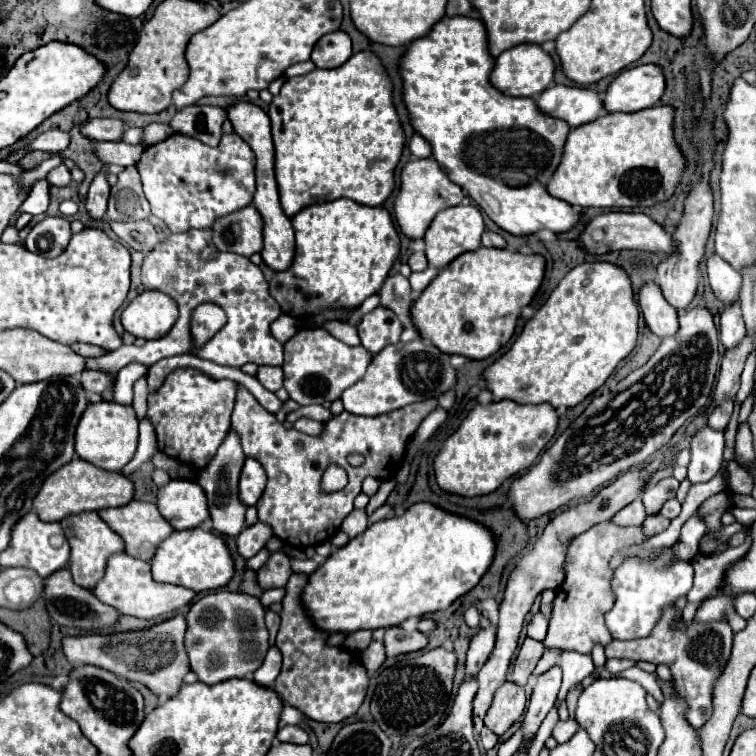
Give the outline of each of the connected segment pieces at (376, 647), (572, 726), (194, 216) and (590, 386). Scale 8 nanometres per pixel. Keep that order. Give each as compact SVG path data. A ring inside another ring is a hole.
M374 640L374 642L372 642L372 644L362 652L360 660L364 662L364 666L366 666L366 670L368 670L368 672L378 670L378 668L380 668L380 664L386 660L384 644L382 644L382 642L378 642L378 640Z
M568 718L566 722L556 724L556 728L552 730L552 736L558 740L558 744L562 744L562 742L568 742L578 732L578 728L580 726L574 722L574 718Z
M172 134L144 150L138 172L152 214L160 218L170 232L186 232L190 228L212 228L218 218L252 204L256 192L254 162L256 158L250 146L238 134L224 134L218 148L184 134Z
M612 262L578 264L562 278L550 298L540 306L536 316L526 322L524 330L510 346L510 350L486 368L484 380L492 390L492 400L510 398L520 404L550 402L554 408L572 408L580 404L588 394L598 390L616 370L618 362L634 350L638 338L638 316L640 312L636 312L632 282L624 268Z

